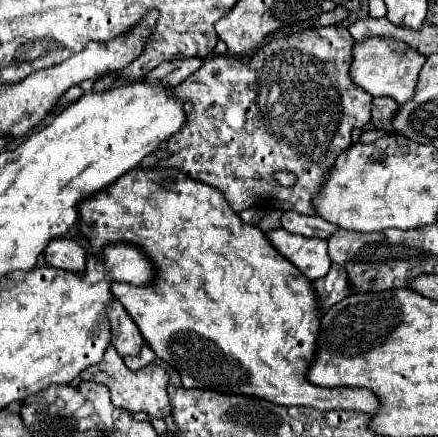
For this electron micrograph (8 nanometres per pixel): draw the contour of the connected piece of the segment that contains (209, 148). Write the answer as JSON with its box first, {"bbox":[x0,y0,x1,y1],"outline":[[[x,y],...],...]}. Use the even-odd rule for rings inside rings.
{"bbox":[159,25,373,215],"outline":[[[331,25],[331,27],[319,27],[319,29],[301,29],[297,33],[291,33],[287,37],[281,37],[281,39],[273,39],[269,41],[267,45],[259,47],[251,61],[249,63],[241,63],[239,59],[231,57],[231,55],[209,55],[201,69],[197,69],[191,77],[187,77],[177,89],[177,97],[183,97],[185,101],[185,107],[187,107],[187,125],[185,129],[181,129],[179,133],[175,133],[167,143],[169,143],[169,151],[171,151],[171,157],[169,159],[163,159],[159,161],[161,167],[177,167],[181,169],[185,175],[197,179],[197,181],[203,181],[215,189],[219,189],[227,203],[231,205],[231,209],[235,213],[241,213],[243,209],[249,209],[249,207],[261,207],[267,205],[271,209],[281,209],[281,211],[297,211],[297,213],[303,213],[303,215],[313,215],[313,207],[311,207],[311,201],[315,197],[315,193],[319,191],[319,187],[325,183],[327,179],[327,173],[329,169],[333,167],[337,155],[341,155],[349,145],[351,145],[351,129],[355,127],[365,127],[369,123],[369,117],[371,115],[371,101],[373,97],[363,91],[363,89],[357,89],[357,85],[353,85],[353,81],[349,81],[349,57],[351,57],[351,47],[353,47],[353,37],[349,33],[349,29],[345,27],[339,27],[339,25]],[[277,171],[291,171],[297,175],[297,183],[295,187],[281,187],[275,179],[273,179],[273,173]]]}

